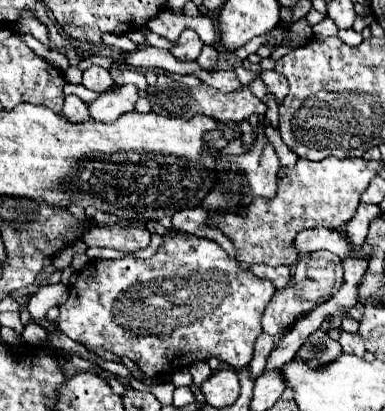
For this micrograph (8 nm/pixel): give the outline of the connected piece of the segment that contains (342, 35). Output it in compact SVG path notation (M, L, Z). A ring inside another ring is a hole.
M352 28L339 30L338 37L349 46L358 46L363 41L362 34L357 33Z

